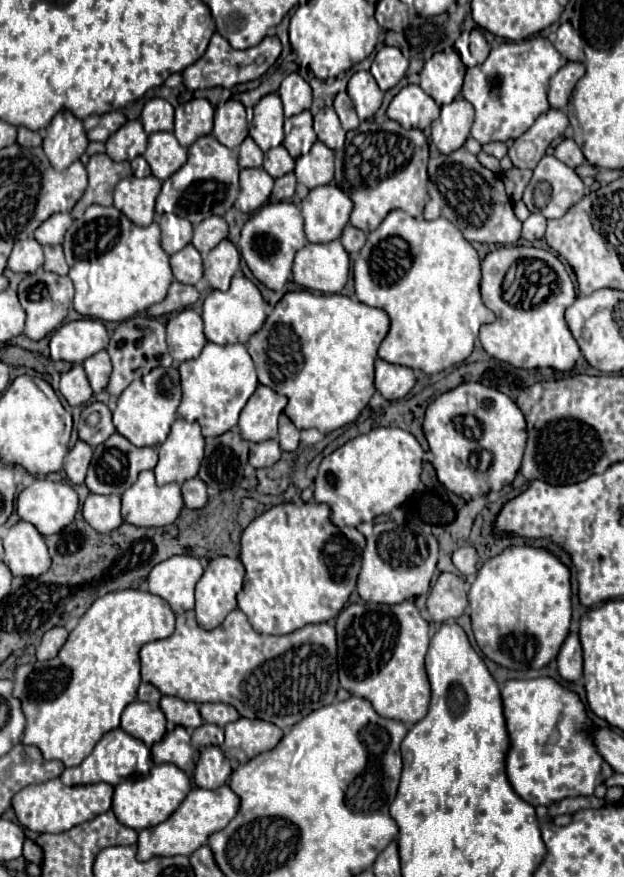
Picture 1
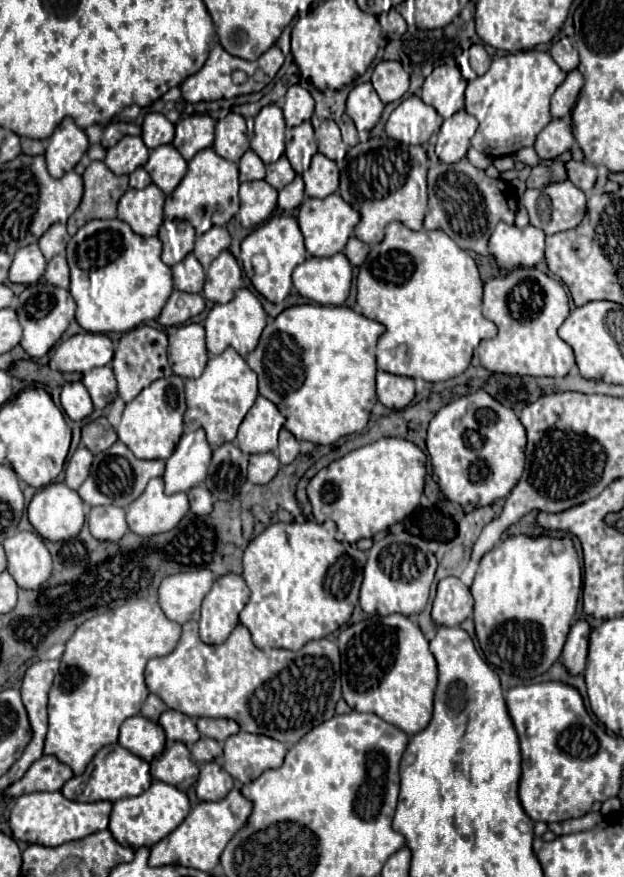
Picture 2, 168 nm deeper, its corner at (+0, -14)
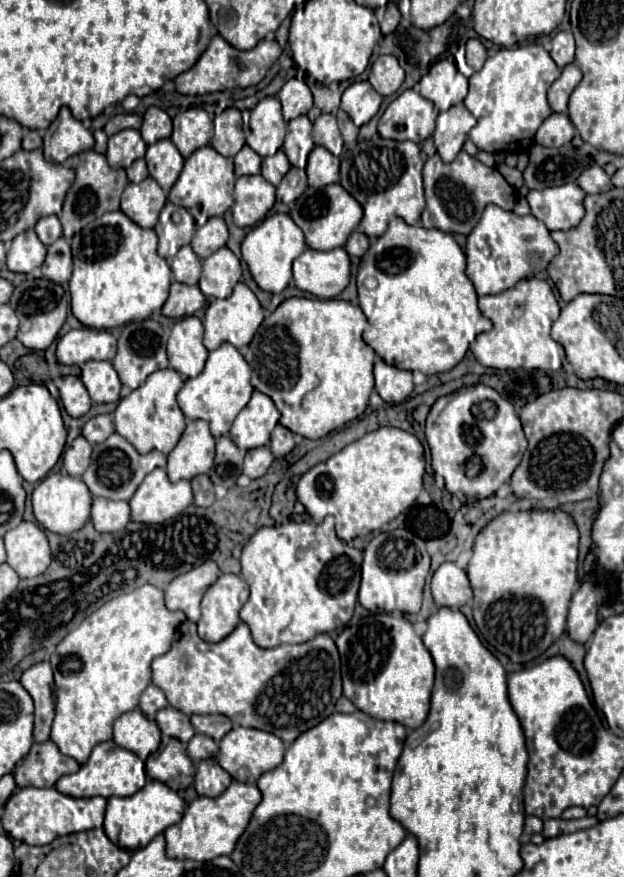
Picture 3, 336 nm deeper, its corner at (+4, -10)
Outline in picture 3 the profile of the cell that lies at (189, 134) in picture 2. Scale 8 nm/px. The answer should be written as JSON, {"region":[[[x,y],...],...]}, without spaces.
{"region":[[[187,109],[173,119],[171,141],[187,159],[199,147],[205,147],[213,137],[213,121],[203,109]]]}

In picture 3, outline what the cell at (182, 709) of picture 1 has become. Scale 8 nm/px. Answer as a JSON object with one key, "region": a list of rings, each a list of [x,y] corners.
{"region":[[[165,707],[157,713],[157,725],[159,725],[163,735],[175,737],[181,743],[187,743],[195,735],[189,717],[185,713],[173,709],[173,707]]]}

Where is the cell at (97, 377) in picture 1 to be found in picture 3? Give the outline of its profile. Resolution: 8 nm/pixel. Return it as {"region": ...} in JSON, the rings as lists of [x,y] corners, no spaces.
{"region":[[[87,361],[81,369],[81,381],[95,403],[119,401],[121,381],[111,361]]]}

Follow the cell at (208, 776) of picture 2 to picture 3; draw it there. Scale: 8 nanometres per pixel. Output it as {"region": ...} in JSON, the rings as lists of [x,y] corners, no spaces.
{"region":[[[205,759],[197,765],[194,785],[199,795],[217,797],[229,787],[229,783],[231,775],[215,759]]]}

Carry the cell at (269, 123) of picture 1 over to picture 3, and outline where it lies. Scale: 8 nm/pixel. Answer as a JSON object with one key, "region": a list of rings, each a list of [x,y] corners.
{"region":[[[277,97],[261,99],[251,111],[249,127],[251,131],[247,135],[247,145],[261,157],[275,155],[275,151],[281,149],[283,145],[287,129],[287,123],[281,115],[279,99]]]}

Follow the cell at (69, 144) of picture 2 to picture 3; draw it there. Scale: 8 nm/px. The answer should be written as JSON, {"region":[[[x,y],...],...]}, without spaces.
{"region":[[[61,107],[57,119],[49,125],[43,143],[45,159],[53,163],[63,163],[71,155],[93,149],[95,139],[91,129],[83,127],[83,123],[77,121],[67,107]]]}

